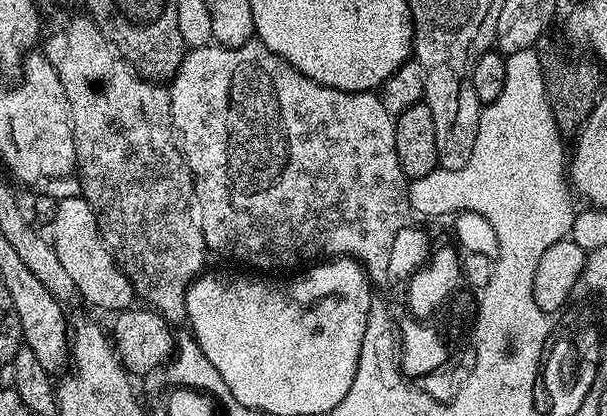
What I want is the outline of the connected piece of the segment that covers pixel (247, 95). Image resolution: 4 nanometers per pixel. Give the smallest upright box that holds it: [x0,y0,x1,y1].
[168,38,412,284]

